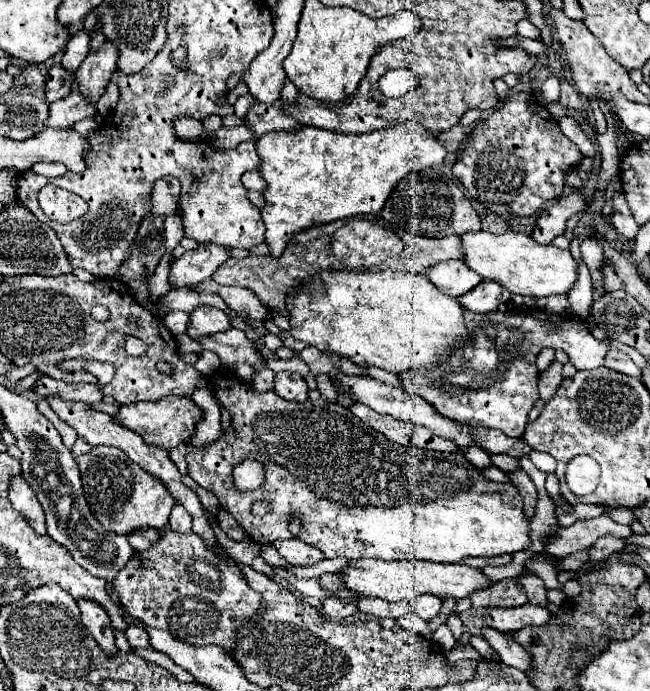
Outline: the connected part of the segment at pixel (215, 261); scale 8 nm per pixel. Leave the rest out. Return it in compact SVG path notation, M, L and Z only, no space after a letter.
M212 243L208 245L198 245L194 251L186 251L180 259L172 263L170 269L170 289L182 289L182 287L192 287L204 279L208 279L220 263L228 259L228 249L216 247Z

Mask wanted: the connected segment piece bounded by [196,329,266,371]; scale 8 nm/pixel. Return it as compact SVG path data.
M228 329L224 333L206 335L196 339L204 349L216 353L220 357L220 363L234 365L234 363L248 363L256 371L266 369L266 363L258 357L254 343L246 339L244 331L240 329Z

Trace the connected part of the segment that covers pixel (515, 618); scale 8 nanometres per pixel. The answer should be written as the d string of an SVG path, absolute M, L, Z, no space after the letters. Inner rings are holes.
M522 605L522 607L510 607L510 609L502 609L502 607L488 607L484 611L484 621L488 623L488 627L496 629L496 631L504 631L504 633L512 633L530 625L542 625L550 619L550 611L546 607L536 607L536 605Z

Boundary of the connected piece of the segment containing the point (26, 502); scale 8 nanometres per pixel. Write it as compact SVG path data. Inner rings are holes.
M16 475L10 479L10 487L8 487L8 493L10 493L10 503L12 507L30 523L30 527L44 535L46 533L46 521L44 521L44 511L34 495L34 491L28 487L28 483L24 481L22 475Z

